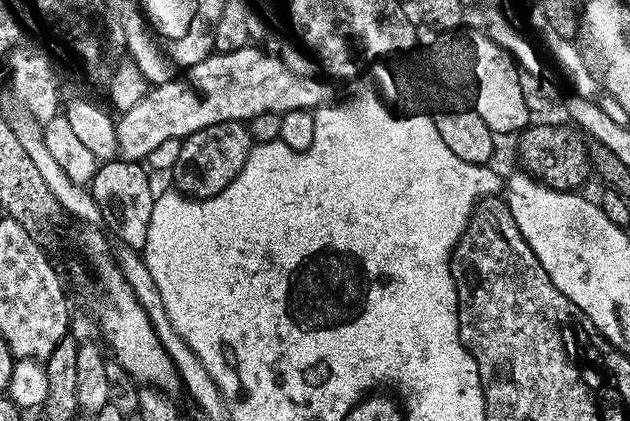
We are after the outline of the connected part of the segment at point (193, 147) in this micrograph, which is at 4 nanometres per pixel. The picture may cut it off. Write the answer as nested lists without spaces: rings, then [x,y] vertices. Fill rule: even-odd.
[[[229,123],[209,125],[182,139],[177,144],[174,164],[170,167],[170,179],[179,196],[193,199],[210,199],[219,195],[231,183],[242,168],[248,154],[248,141]]]

